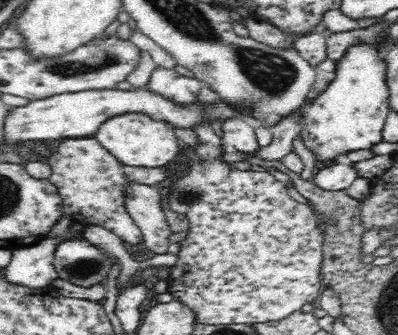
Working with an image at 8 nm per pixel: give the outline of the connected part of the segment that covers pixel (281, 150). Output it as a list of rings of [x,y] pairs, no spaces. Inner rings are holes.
[[[305,109],[281,119],[277,124],[270,127],[273,134],[272,142],[267,147],[260,147],[257,156],[265,160],[280,160],[292,150],[293,141],[299,135],[302,115]]]

